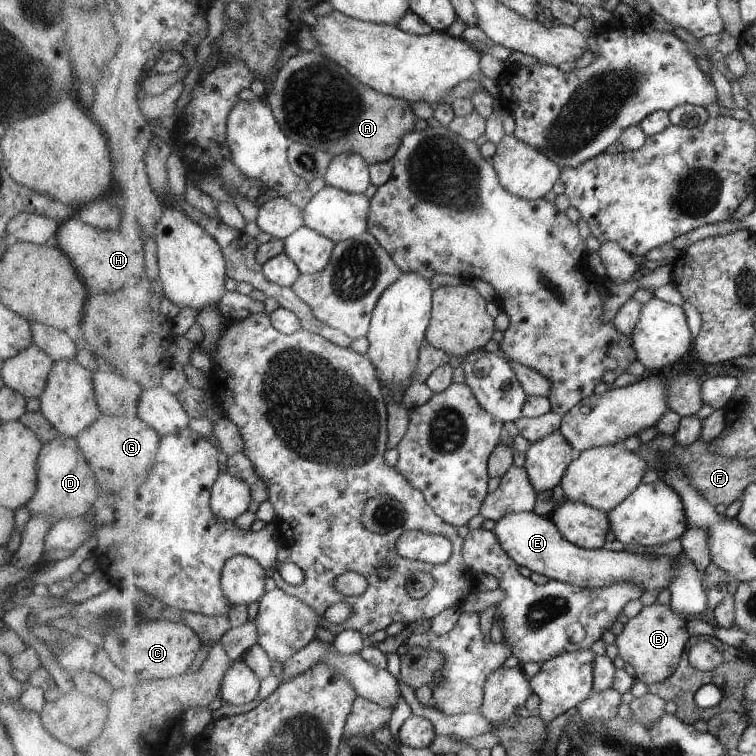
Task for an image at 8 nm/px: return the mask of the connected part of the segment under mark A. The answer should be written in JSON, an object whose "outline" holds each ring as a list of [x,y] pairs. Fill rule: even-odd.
{"outline":[[[299,51],[279,70],[276,81],[271,84],[264,97],[275,113],[285,134],[298,143],[309,145],[333,157],[345,153],[359,153],[370,165],[390,161],[401,146],[401,139],[415,130],[417,116],[411,108],[411,102],[378,90],[359,82],[344,66],[337,64],[321,52]]]}

